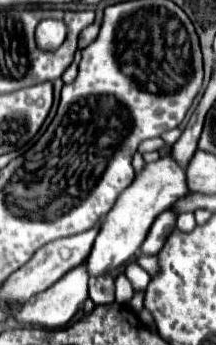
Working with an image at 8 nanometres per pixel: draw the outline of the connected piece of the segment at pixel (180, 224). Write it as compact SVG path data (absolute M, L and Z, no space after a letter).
M183 212L177 216L177 228L181 232L191 232L191 228L195 228L195 216L193 212Z

